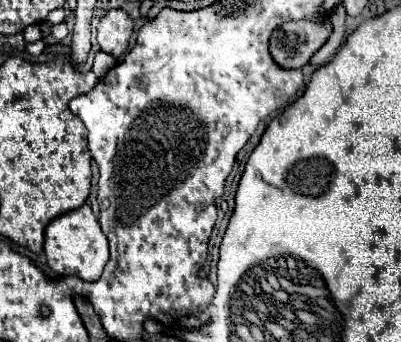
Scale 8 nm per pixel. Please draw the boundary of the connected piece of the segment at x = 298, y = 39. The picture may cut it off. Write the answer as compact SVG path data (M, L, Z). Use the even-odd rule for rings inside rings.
M288 21L272 33L270 53L284 69L300 69L326 43L332 33L332 23Z

